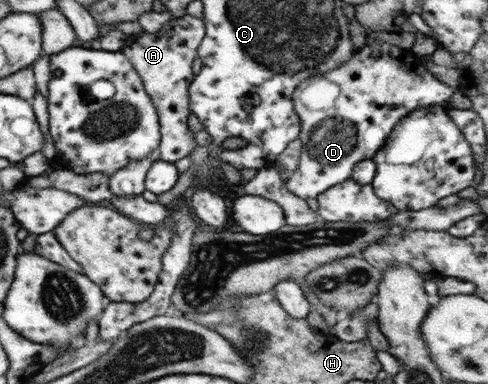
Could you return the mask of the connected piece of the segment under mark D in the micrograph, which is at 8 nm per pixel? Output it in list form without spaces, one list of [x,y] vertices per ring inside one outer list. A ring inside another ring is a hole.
[[[374,42],[374,44],[367,44],[360,49],[357,49],[354,55],[346,61],[345,64],[338,66],[332,71],[327,71],[322,75],[315,75],[308,79],[303,79],[303,82],[297,87],[293,93],[292,103],[294,104],[294,111],[298,113],[298,119],[300,122],[299,140],[302,142],[302,149],[300,152],[300,163],[298,163],[298,169],[292,172],[292,176],[286,182],[287,191],[290,191],[298,198],[307,201],[308,198],[318,199],[324,191],[328,191],[330,187],[338,186],[348,179],[351,179],[354,167],[364,160],[373,160],[374,155],[377,155],[377,151],[386,143],[390,132],[394,129],[394,126],[408,114],[411,114],[418,108],[434,105],[444,104],[448,101],[454,89],[446,86],[446,84],[438,80],[435,76],[432,76],[430,72],[421,65],[420,57],[415,56],[413,53],[408,52],[406,49],[400,48],[394,44],[388,42]]]

